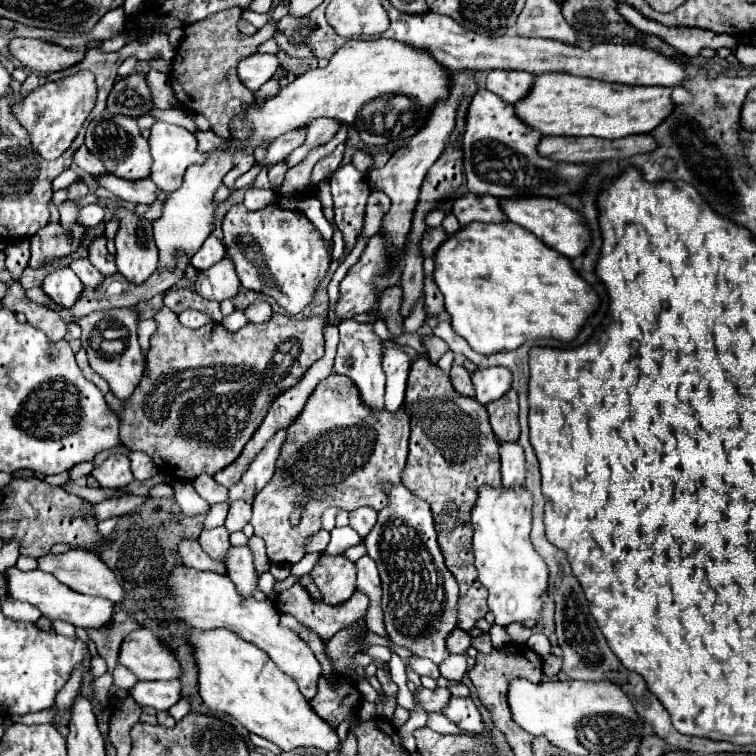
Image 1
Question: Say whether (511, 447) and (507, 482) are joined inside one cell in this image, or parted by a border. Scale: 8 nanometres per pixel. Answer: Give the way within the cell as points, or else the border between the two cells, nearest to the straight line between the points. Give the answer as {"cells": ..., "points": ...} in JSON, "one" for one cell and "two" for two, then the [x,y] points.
{"cells":"one","points":[[506,465]]}

